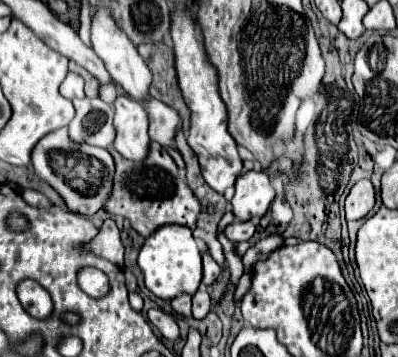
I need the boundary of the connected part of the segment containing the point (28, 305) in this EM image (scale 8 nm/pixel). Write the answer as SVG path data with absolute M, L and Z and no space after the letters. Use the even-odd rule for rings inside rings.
M22 280L18 282L18 300L22 308L28 310L34 318L48 318L53 310L53 303L50 294L34 280Z

